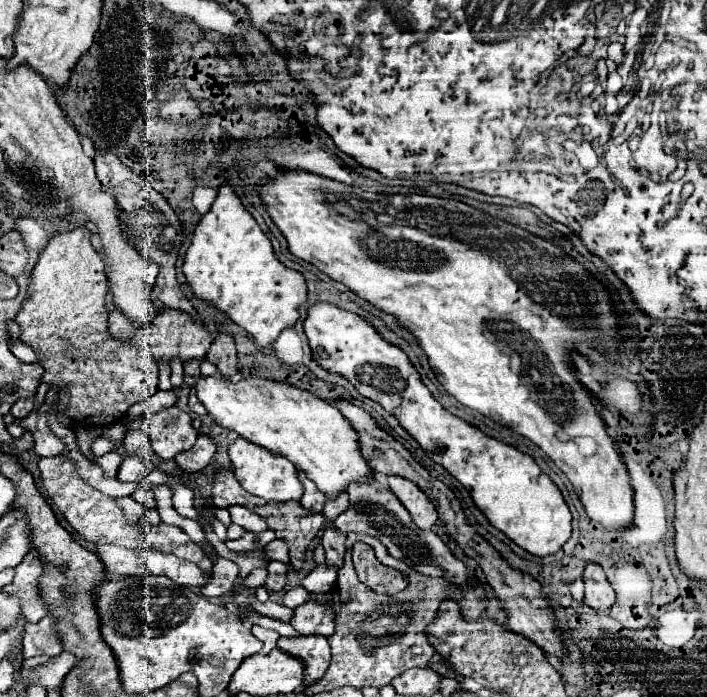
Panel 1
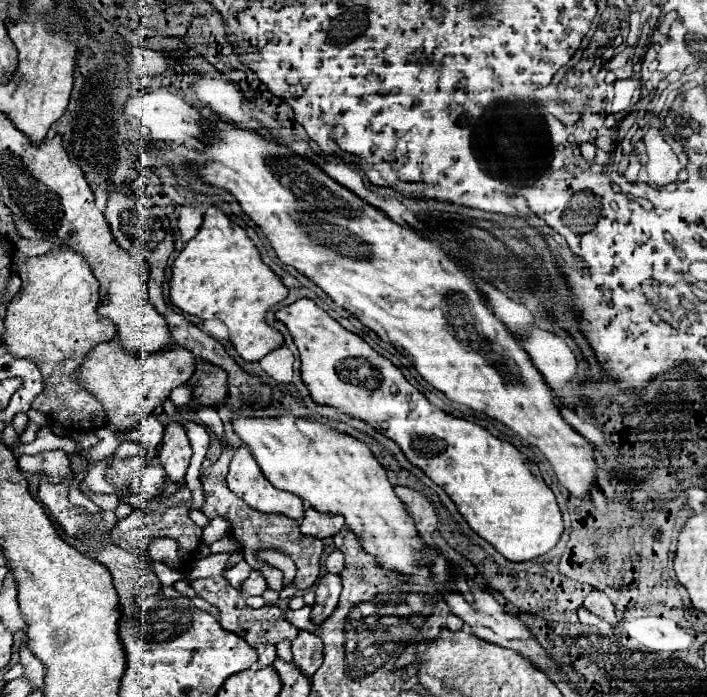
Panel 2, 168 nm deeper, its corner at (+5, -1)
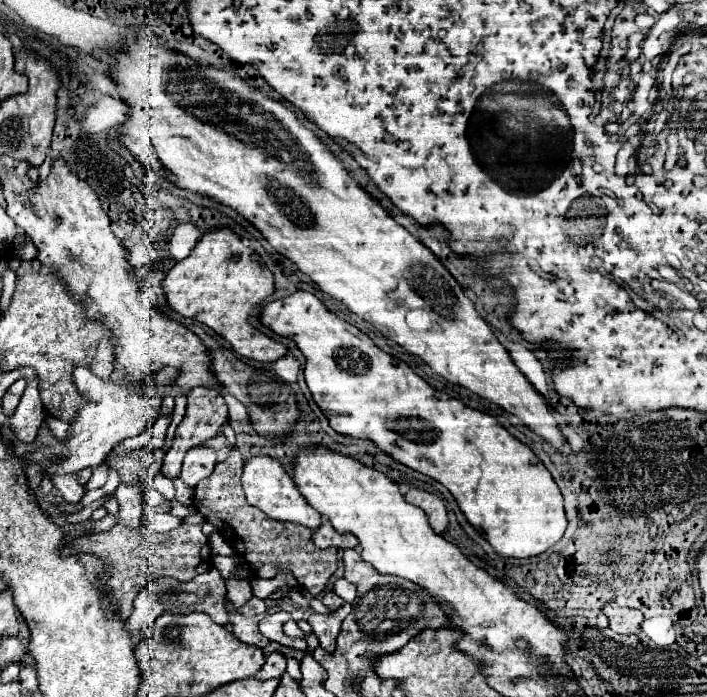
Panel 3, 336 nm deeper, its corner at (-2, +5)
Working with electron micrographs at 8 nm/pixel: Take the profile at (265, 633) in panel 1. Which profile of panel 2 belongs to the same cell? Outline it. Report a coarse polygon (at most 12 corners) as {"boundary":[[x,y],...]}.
{"boundary":[[259,644],[255,670],[271,666],[277,658],[273,644]]}

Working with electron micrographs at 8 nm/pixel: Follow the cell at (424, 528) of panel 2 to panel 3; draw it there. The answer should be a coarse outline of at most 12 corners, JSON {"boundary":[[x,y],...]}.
{"boundary":[[410,488],[406,502],[420,506],[438,534],[448,528],[448,512],[436,494]]}

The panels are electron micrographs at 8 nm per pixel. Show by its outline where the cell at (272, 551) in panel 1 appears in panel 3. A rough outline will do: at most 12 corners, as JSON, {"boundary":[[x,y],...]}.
{"boundary":[[246,576],[226,584],[226,596],[236,606],[252,598],[252,584]]}

